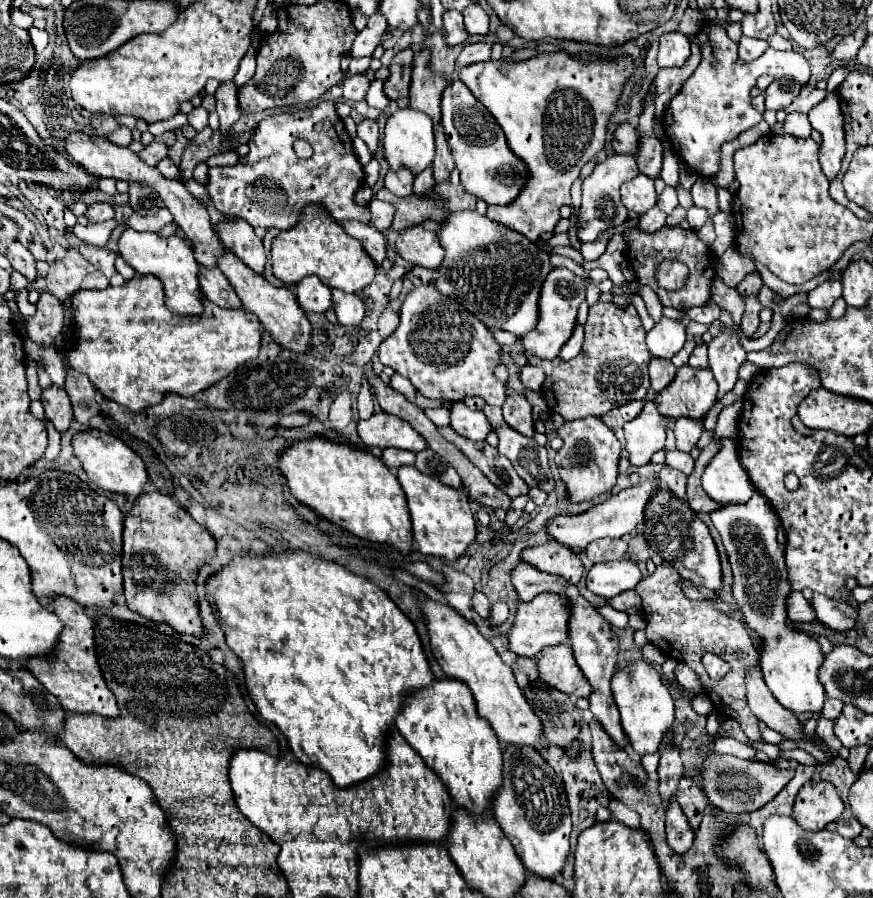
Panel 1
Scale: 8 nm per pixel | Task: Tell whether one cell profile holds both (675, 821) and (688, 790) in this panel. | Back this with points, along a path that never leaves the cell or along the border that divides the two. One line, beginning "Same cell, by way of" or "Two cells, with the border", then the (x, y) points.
Two cells, with the border (675, 796), (682, 812), (684, 812), (685, 817), (688, 819), (688, 824), (695, 831)

